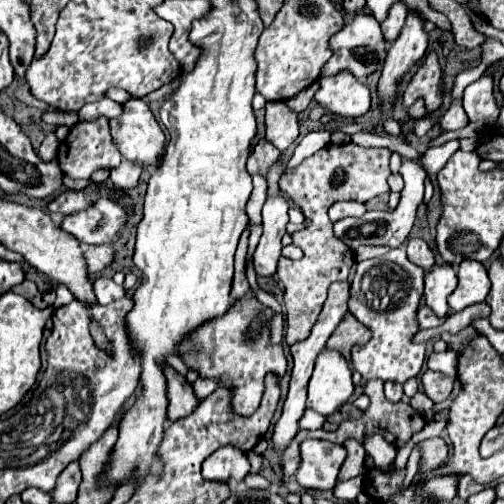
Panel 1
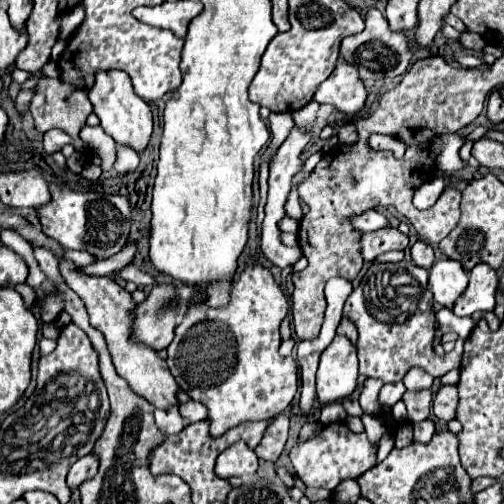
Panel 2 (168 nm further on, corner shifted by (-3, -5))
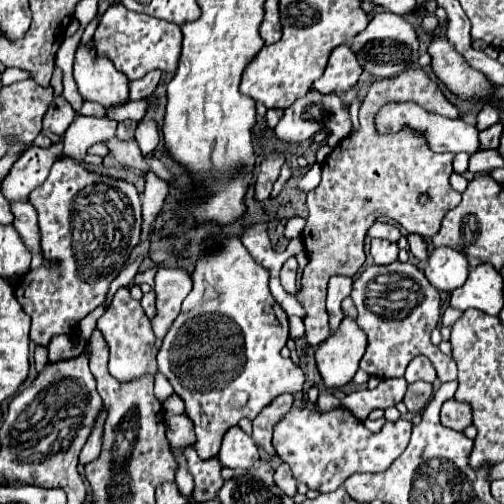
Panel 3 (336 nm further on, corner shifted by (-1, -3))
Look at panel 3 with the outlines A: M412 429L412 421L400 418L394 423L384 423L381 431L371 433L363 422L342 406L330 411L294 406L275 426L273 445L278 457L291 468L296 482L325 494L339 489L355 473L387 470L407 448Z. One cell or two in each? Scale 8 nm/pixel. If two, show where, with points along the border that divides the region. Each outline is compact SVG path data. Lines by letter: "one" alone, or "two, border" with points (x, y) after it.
A: one

